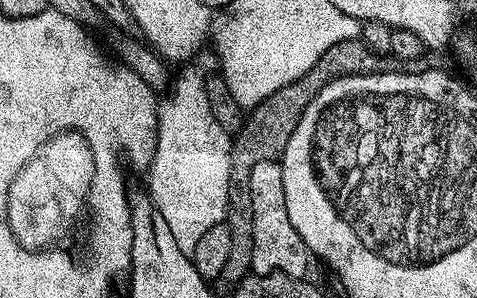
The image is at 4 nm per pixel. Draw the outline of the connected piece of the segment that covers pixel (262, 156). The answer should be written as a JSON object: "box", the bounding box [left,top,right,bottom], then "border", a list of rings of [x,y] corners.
{"box":[226,38,381,279],"border":[[[362,38],[347,40],[341,44],[330,46],[330,50],[326,50],[326,54],[322,54],[322,58],[318,58],[318,62],[314,62],[314,66],[308,71],[308,75],[298,78],[294,82],[290,82],[290,86],[282,86],[282,90],[274,90],[274,94],[270,94],[261,104],[257,104],[245,115],[243,126],[238,129],[232,136],[232,153],[230,154],[230,182],[232,187],[228,189],[228,214],[226,223],[232,230],[232,249],[229,254],[228,278],[235,279],[242,274],[242,266],[244,260],[252,260],[252,256],[246,256],[246,252],[252,252],[251,242],[251,202],[246,184],[249,181],[249,169],[258,162],[266,162],[267,160],[280,160],[286,150],[286,142],[290,142],[290,134],[294,134],[294,126],[298,126],[298,122],[302,118],[302,114],[306,110],[306,106],[310,106],[310,102],[314,98],[314,94],[318,94],[318,90],[322,90],[322,86],[326,86],[332,80],[337,80],[340,76],[353,75],[362,76],[365,72],[381,71],[381,57],[372,51],[372,47]]]}

